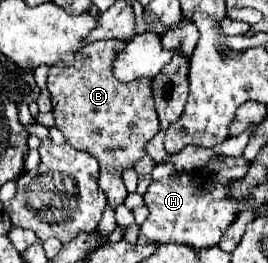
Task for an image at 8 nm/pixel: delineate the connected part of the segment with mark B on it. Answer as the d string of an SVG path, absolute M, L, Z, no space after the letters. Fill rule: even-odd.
M96 41L82 47L72 65L58 61L49 66L48 91L56 127L74 149L92 153L100 163L98 185L106 193L108 207L116 209L124 203L128 191L122 183L122 171L134 167L144 157L144 145L158 133L158 115L150 97L150 79L120 83L112 73L114 57L122 51L124 41Z

